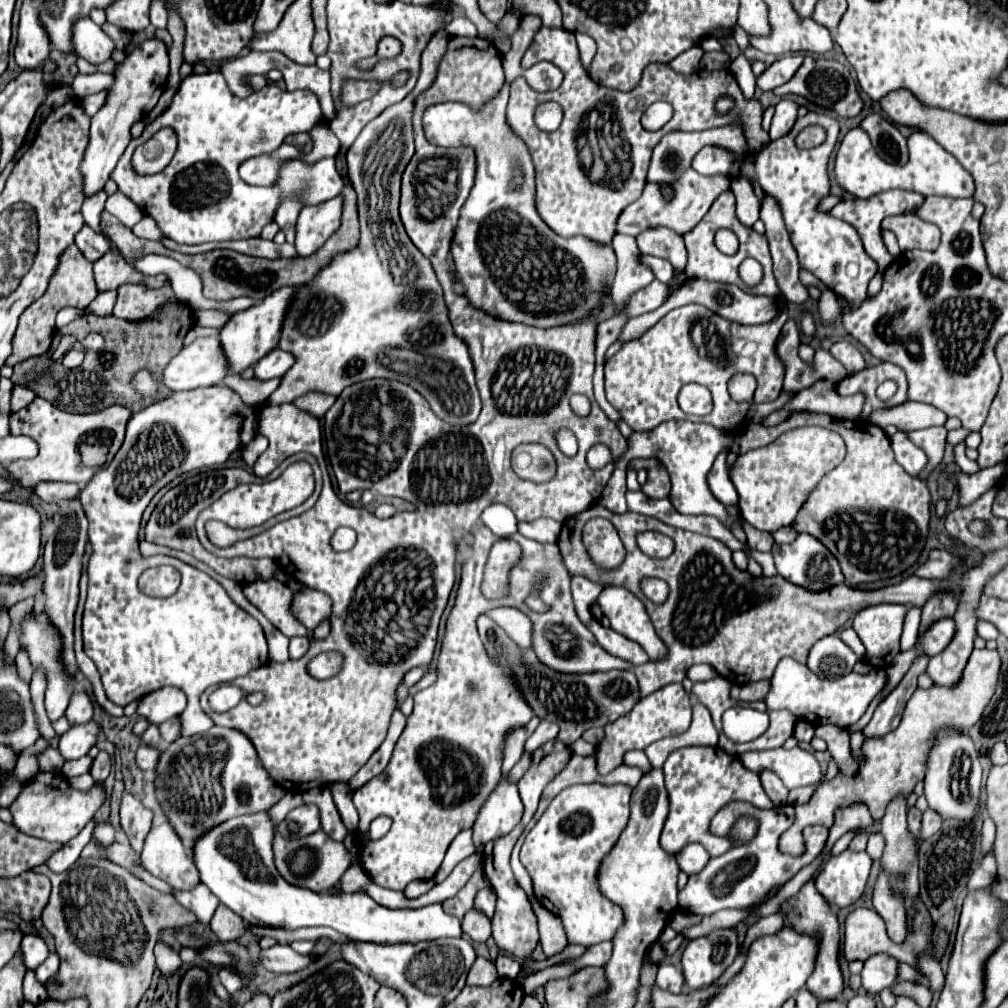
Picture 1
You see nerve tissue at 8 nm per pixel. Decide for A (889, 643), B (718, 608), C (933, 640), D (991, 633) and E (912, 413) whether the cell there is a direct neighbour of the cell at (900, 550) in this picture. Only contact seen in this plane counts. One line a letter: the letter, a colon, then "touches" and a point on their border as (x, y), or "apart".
A: apart
B: touches (848, 584)
C: apart
D: apart
E: touches (875, 424)

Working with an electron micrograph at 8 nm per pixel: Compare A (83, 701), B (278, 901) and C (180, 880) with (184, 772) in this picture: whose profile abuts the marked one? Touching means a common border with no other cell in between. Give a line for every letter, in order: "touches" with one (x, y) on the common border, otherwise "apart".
A: apart
B: touches (224, 821)
C: touches (156, 796)

